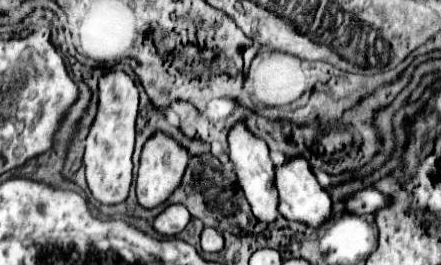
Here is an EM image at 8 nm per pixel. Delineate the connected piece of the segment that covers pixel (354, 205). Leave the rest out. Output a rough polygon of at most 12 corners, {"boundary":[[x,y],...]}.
{"boundary":[[378,189],[358,191],[346,201],[350,213],[376,213],[392,203]]}

